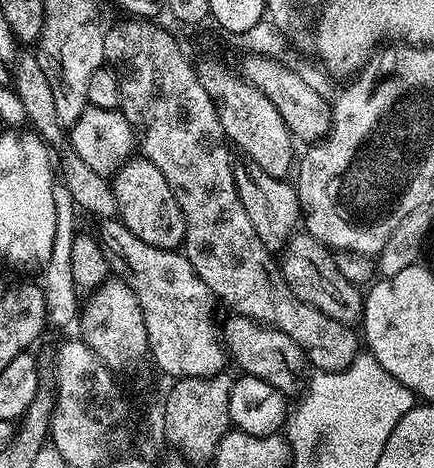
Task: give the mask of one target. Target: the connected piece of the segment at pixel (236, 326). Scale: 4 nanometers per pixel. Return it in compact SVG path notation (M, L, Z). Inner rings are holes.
M232 313L229 316L224 327L222 323L222 342L231 362L233 359L241 367L239 370L243 374L258 377L274 385L274 389L285 393L296 390L299 392L302 380L305 378L304 350L294 341L290 341L290 337L286 337L286 333L282 333L276 327L270 327L267 323L258 323L254 319L247 319L245 315Z

